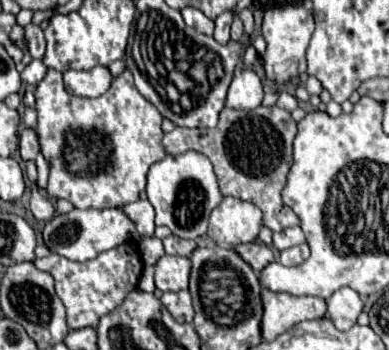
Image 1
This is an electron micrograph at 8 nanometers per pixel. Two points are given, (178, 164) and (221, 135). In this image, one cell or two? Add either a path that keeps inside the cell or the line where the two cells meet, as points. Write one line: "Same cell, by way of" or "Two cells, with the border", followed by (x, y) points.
Two cells, with the border (166, 154), (180, 155), (185, 153), (185, 151), (195, 150), (206, 155), (213, 164), (220, 192), (224, 198)

